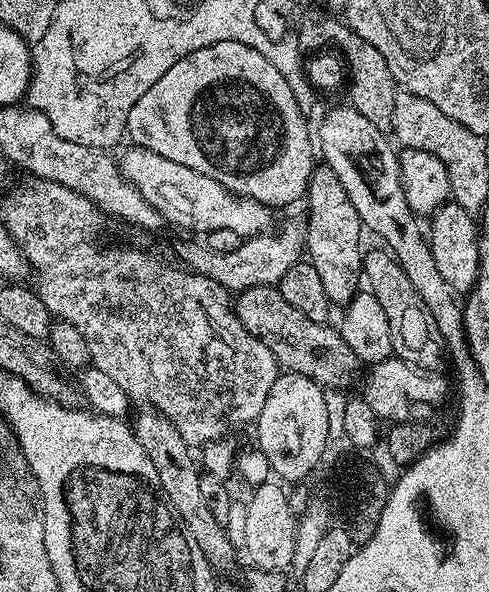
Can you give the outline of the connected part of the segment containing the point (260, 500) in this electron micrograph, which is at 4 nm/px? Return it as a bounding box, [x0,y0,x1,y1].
[242,478,298,573]

